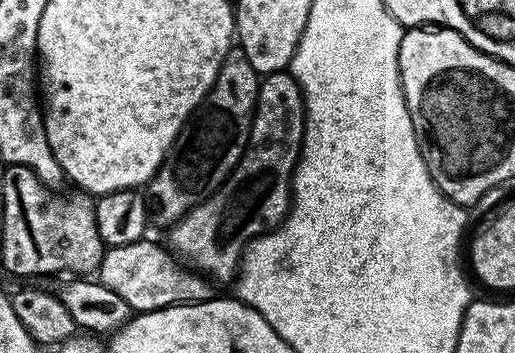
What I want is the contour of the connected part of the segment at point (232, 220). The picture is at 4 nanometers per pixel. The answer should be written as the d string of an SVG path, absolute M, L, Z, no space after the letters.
M288 71L267 74L256 96L252 134L248 136L244 154L215 193L197 200L195 207L169 228L172 230L167 244L189 266L199 267L213 282L231 282L237 276L248 242L275 229L287 217L292 199L292 172L300 160L303 143L304 92L300 84Z

